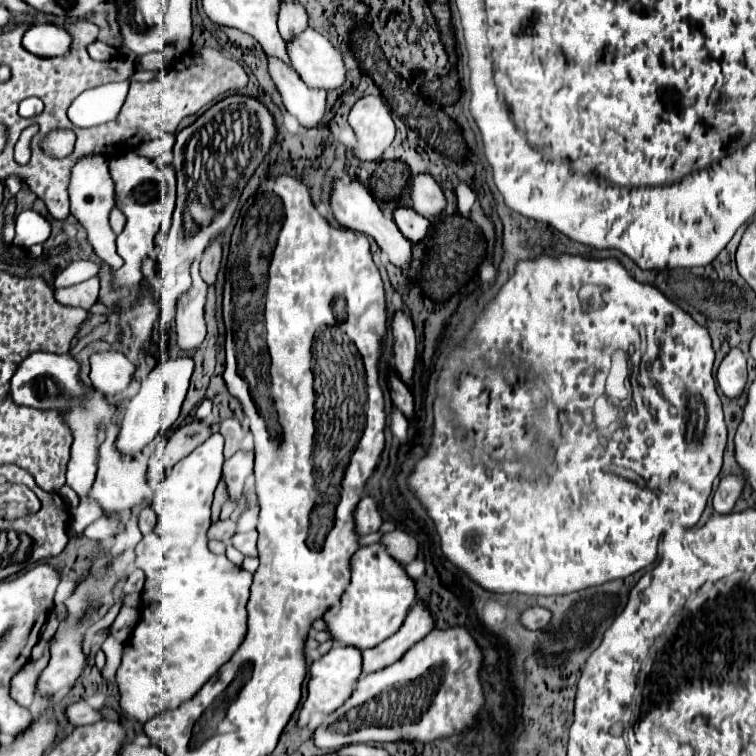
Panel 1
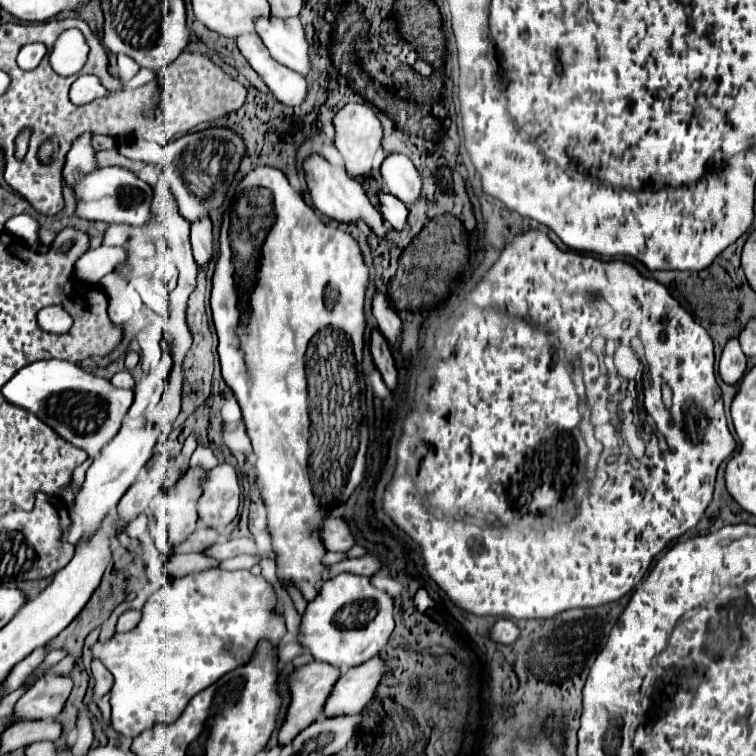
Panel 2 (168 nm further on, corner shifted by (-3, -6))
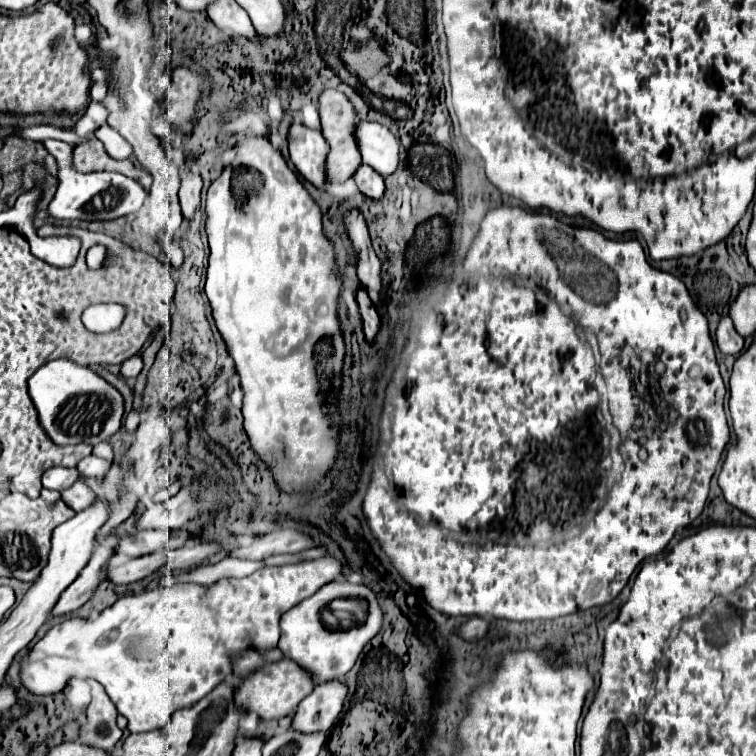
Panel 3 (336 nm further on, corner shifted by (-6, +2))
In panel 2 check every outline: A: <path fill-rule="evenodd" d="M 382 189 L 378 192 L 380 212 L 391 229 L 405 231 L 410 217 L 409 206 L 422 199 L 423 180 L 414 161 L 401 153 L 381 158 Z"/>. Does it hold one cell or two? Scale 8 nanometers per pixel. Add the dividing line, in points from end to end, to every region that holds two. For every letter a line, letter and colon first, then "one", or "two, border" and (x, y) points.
A: two, border (383, 190), (394, 195), (408, 206)

